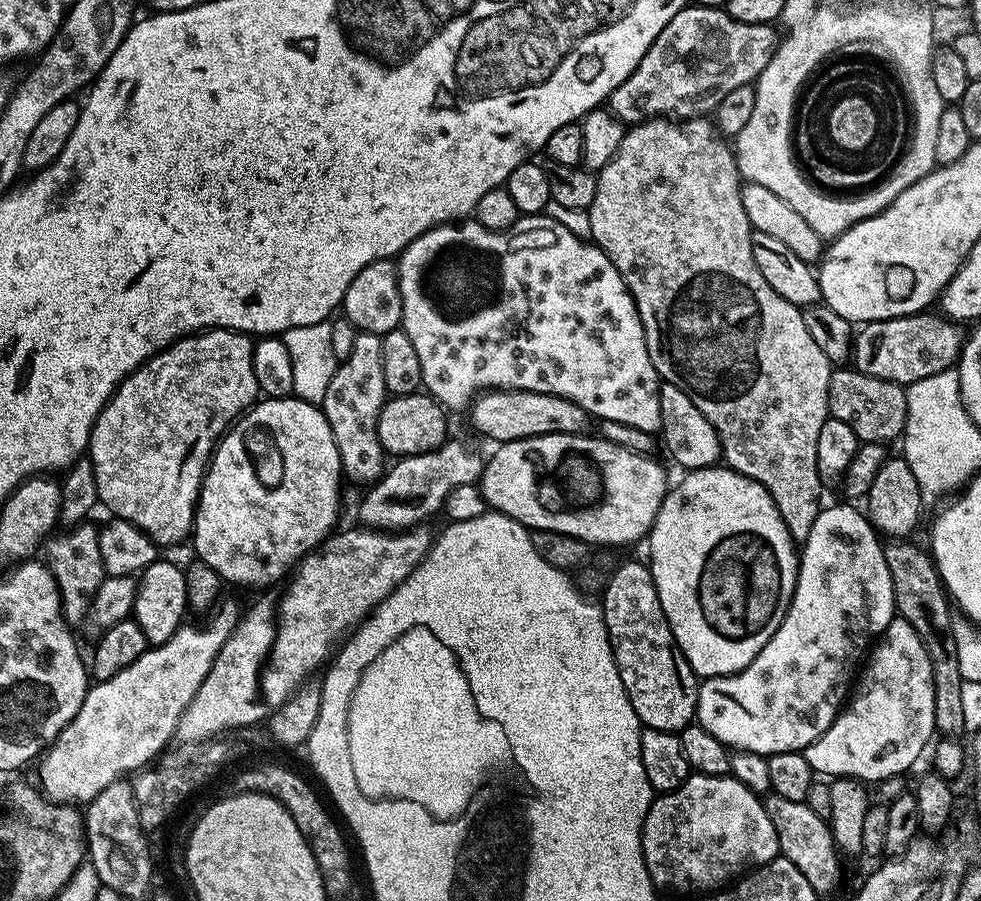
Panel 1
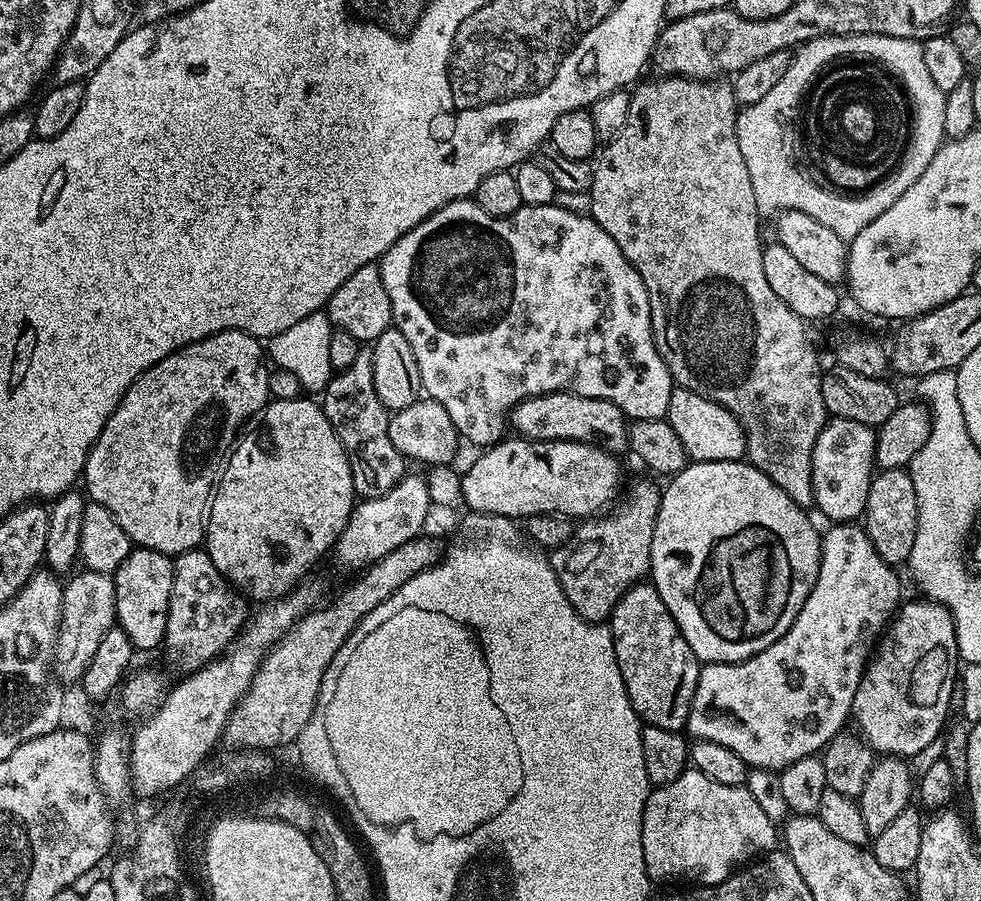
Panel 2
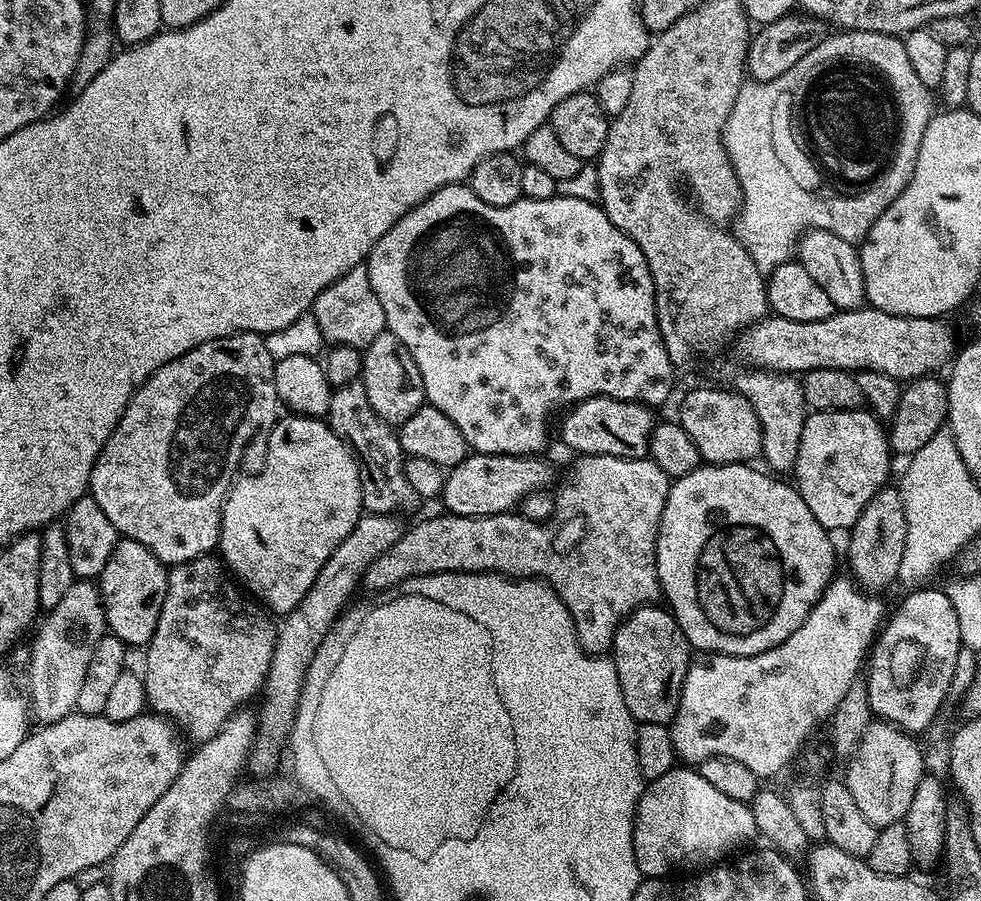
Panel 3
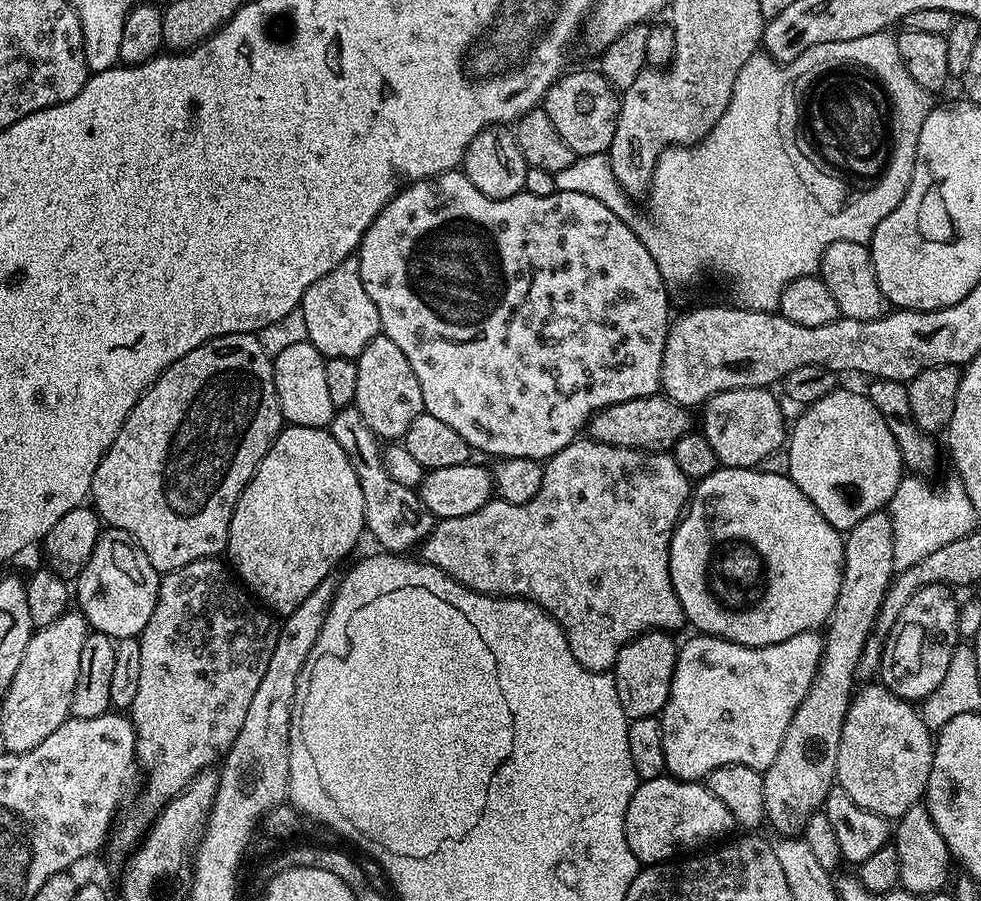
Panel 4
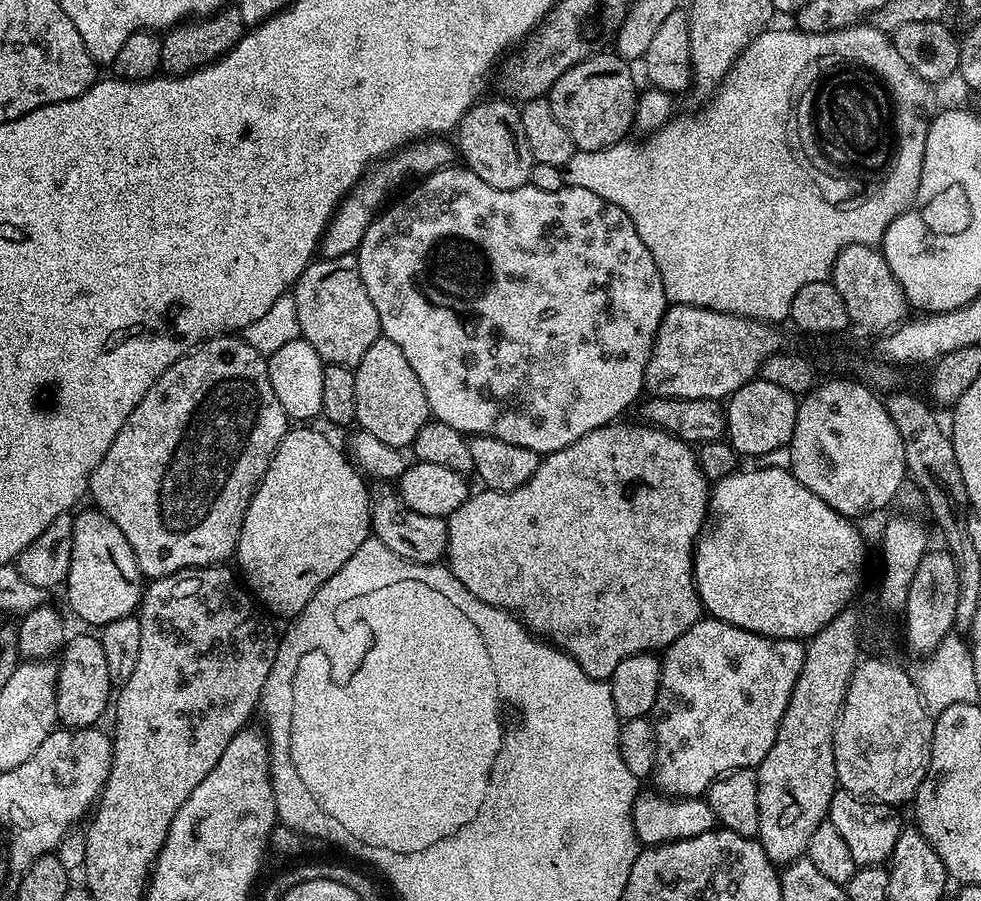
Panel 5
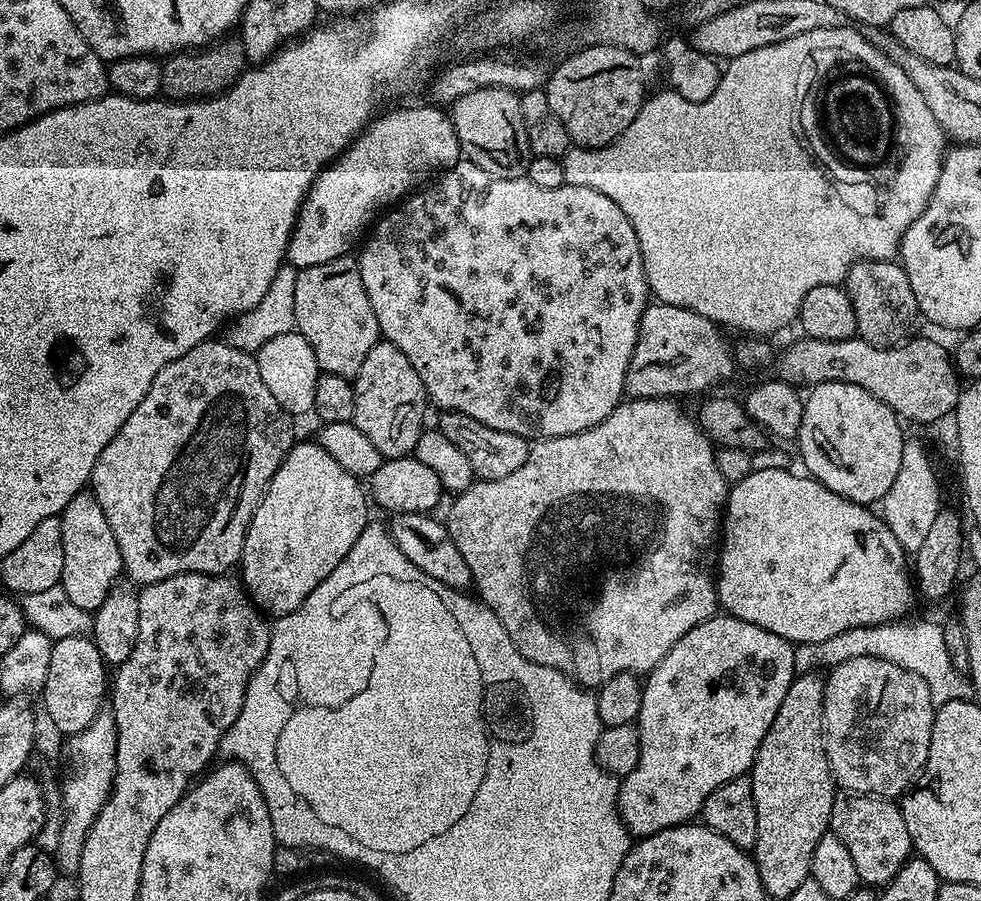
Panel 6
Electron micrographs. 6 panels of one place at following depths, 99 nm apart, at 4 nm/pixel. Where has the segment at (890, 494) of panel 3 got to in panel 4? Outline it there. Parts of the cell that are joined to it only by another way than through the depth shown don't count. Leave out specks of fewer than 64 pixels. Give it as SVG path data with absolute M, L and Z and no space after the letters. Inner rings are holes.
M884 510L875 512L862 518L858 526L847 529L842 586L823 633L824 652L820 655L816 677L790 720L786 738L782 738L778 754L774 754L774 762L763 769L764 814L767 823L772 823L780 836L803 833L812 813L823 809L824 799L836 784L842 726L858 684L858 658L862 658L862 646L866 646L876 627L882 598L886 598L886 590L898 571L896 528L888 514Z

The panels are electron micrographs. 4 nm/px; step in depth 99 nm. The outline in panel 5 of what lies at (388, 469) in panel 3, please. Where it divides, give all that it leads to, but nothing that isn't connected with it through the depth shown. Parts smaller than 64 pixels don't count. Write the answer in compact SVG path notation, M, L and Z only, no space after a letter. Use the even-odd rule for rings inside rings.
M376 482L371 485L370 518L371 535L380 540L398 558L406 558L415 564L439 564L448 555L448 522L443 516L418 514L402 502L399 491L391 483Z

